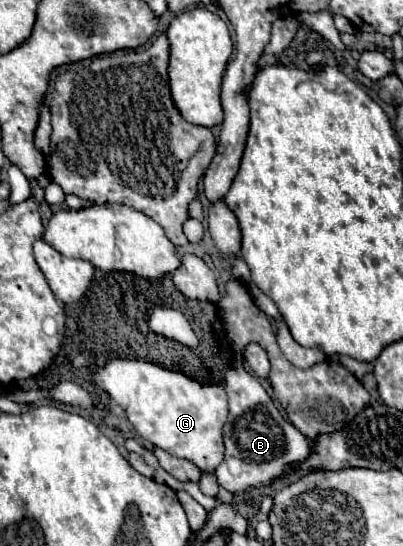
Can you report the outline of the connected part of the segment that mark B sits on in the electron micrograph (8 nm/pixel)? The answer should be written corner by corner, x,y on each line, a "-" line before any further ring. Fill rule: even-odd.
241,356
225,370
223,378
229,394
229,418
223,428
227,450
223,462
215,470
217,480
229,492
243,492
253,486
267,486
281,476
285,464
299,462
309,456
307,438
281,416
259,380
251,372
247,372

